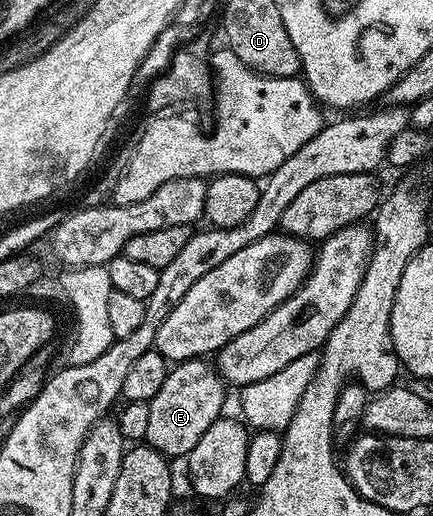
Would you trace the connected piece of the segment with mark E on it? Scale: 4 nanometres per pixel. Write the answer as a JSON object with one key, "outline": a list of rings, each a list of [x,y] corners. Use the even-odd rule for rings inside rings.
{"outline":[[[186,359],[172,368],[163,381],[163,386],[155,397],[149,400],[151,409],[147,424],[147,437],[144,442],[166,457],[181,455],[187,457],[195,445],[199,445],[199,437],[211,429],[216,419],[222,418],[225,407],[225,390],[227,384],[217,373],[212,362],[200,359]]]}

